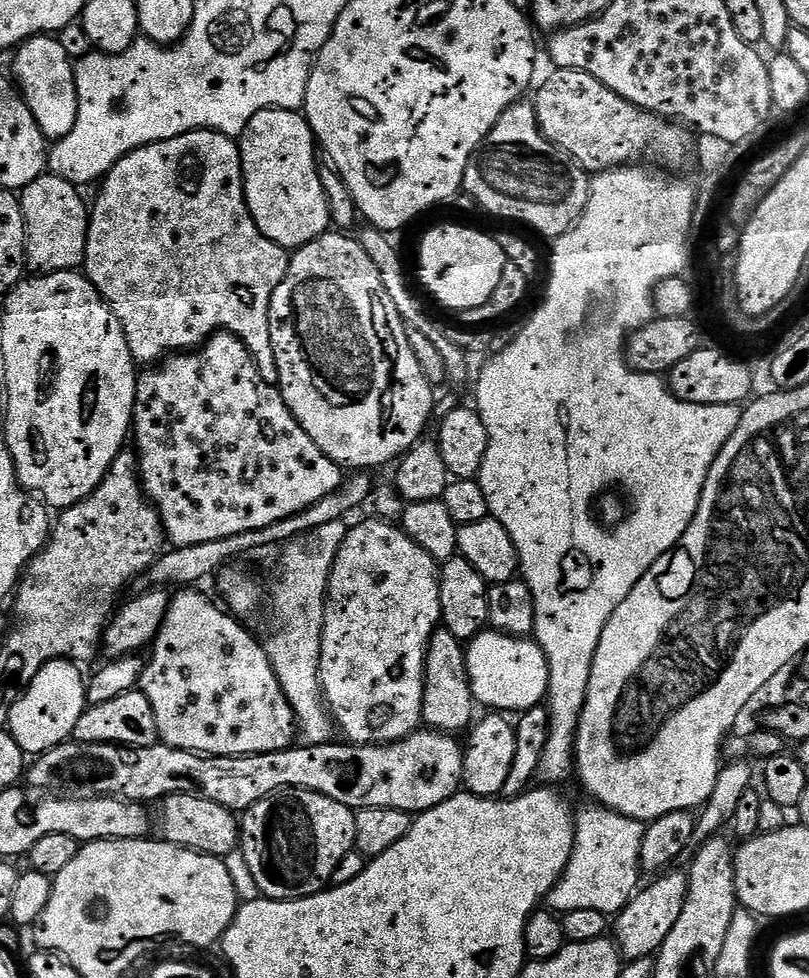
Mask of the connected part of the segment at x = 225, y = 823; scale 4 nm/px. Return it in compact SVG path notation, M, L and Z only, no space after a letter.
M202 795L165 796L159 808L160 817L156 820L156 828L161 833L157 833L169 844L191 848L193 852L204 852L208 856L225 858L241 843L242 824L237 813L223 808L218 802L210 802Z

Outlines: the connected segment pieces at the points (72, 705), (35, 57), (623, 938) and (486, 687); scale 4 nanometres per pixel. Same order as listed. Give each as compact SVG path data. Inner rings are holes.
M51 660L38 670L38 674L20 695L20 701L10 710L10 718L6 725L7 731L12 733L14 742L26 754L48 752L51 748L72 740L74 726L78 726L78 718L82 718L87 705L86 676L79 672L77 665L71 660Z
M55 35L33 36L15 49L16 76L15 83L23 96L26 106L30 106L30 114L34 114L34 122L42 130L42 134L50 142L61 140L70 130L74 130L74 122L78 118L78 90L76 89L76 70L74 60L59 44Z
M665 871L653 879L656 881L649 888L641 887L629 900L628 905L620 909L615 917L614 939L617 948L620 949L621 957L625 961L655 957L662 942L666 942L666 934L670 934L670 930L674 930L674 922L678 922L678 914L682 914L682 902L686 902L688 893L687 871L676 871Z
M485 630L467 641L466 651L472 693L477 705L484 707L485 704L488 710L500 714L519 714L545 703L548 695L548 660L535 639Z

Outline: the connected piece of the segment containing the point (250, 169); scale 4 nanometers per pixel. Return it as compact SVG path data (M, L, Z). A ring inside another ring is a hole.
M267 108L254 114L244 133L238 137L238 143L244 171L244 197L258 230L262 230L270 242L285 250L295 250L329 231L332 215L328 209L326 190L320 181L320 168L316 164L318 145L312 127L299 111L291 108Z

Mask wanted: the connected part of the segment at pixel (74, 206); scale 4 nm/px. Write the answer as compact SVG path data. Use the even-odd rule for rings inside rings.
M45 174L20 189L18 199L24 215L26 264L33 273L74 272L84 263L88 237L89 205L80 197L81 189L66 178Z

